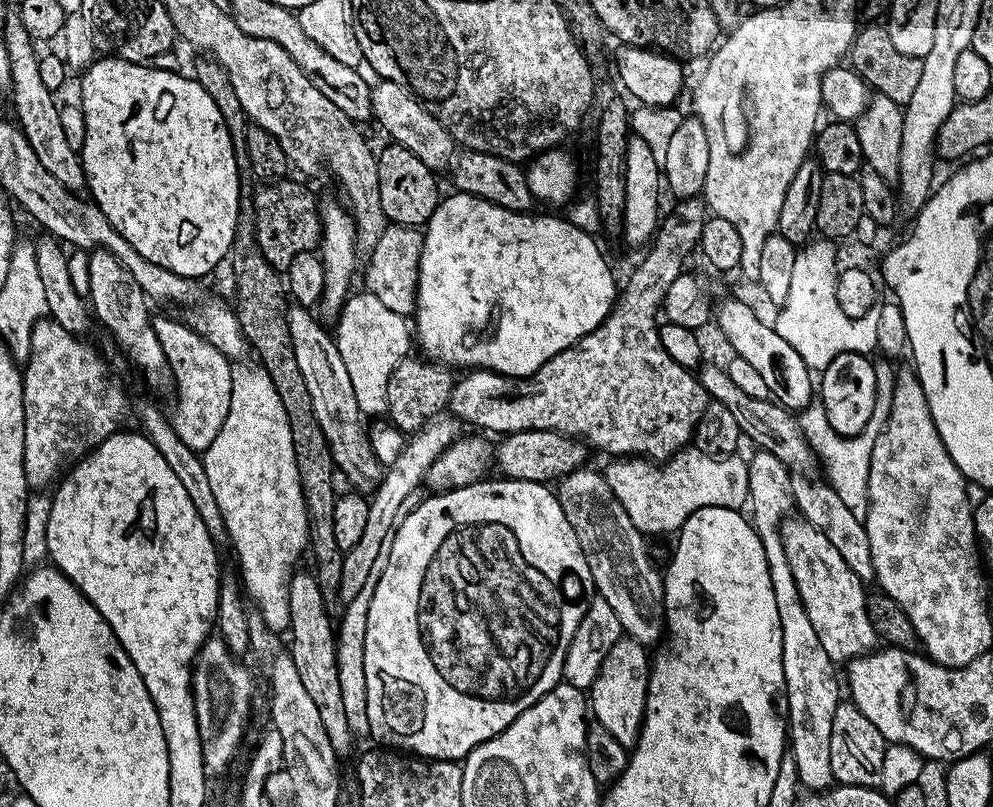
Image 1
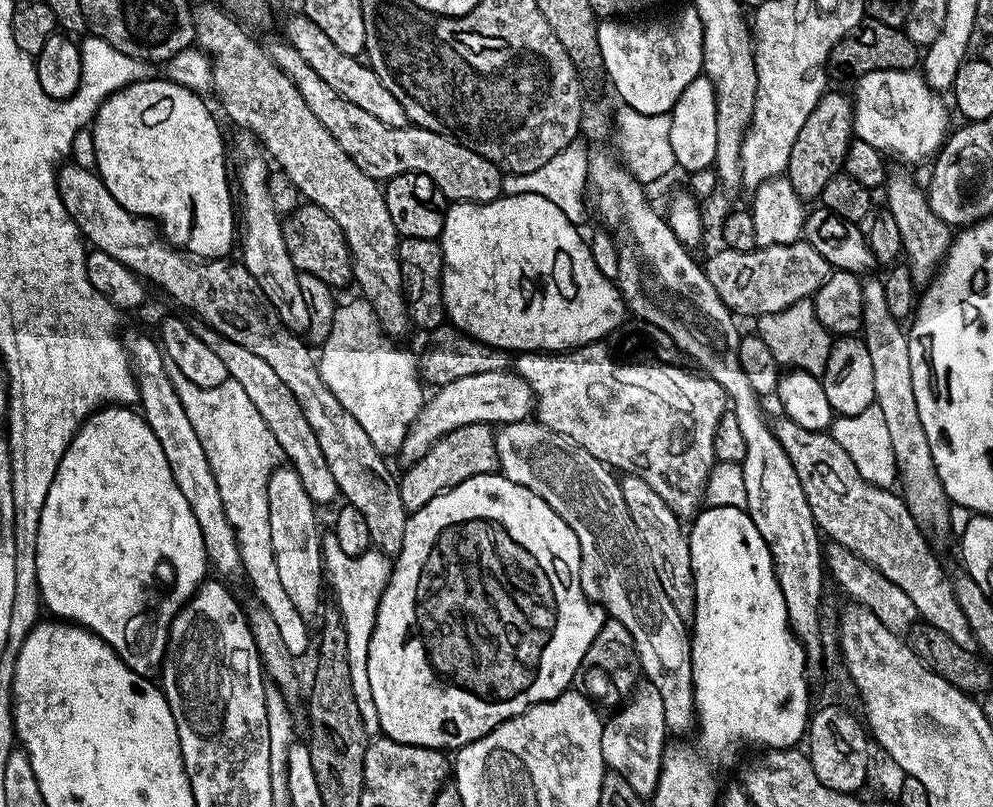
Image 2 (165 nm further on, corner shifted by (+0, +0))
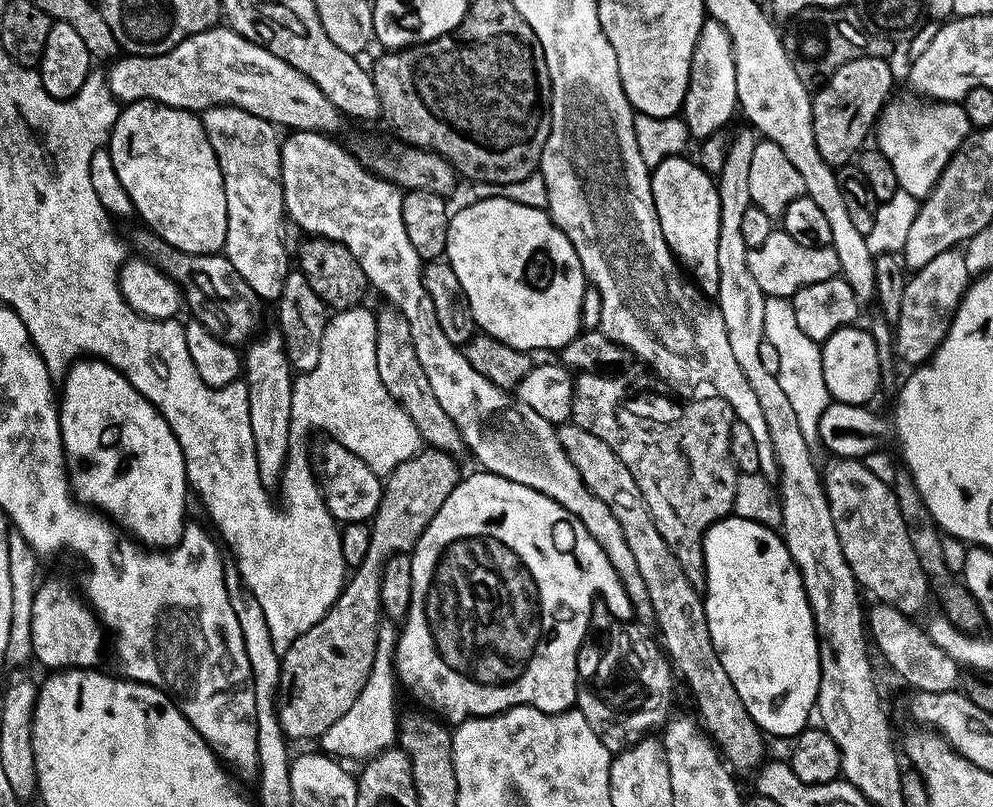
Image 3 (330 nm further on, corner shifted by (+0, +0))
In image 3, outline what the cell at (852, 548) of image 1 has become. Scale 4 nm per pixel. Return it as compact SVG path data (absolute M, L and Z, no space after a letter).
M873 603L866 612L866 626L870 631L870 640L884 660L909 684L909 689L917 692L951 692L961 683L962 668L956 663L942 646L938 646L928 636L923 627L920 628L915 619L900 613L889 604Z

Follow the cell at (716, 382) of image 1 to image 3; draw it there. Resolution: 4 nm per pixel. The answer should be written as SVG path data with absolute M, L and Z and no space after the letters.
M832 458L828 465L823 465L822 479L824 493L830 502L830 518L834 518L834 530L838 530L838 542L842 542L842 554L846 562L850 562L850 570L856 575L856 583L865 593L868 592L881 604L894 606L900 613L917 617L930 599L929 580L918 562L914 546L910 544L906 523L902 520L902 513L893 485L882 482L882 478L874 478L867 466L856 458Z

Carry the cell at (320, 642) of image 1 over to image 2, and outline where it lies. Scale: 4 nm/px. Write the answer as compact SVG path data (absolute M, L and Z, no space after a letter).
M290 466L273 467L266 490L268 499L268 525L270 546L278 570L278 582L286 590L286 598L294 602L294 610L306 618L312 618L321 611L320 591L325 591L324 551L320 545L322 529L316 521L317 505L302 486L302 478Z

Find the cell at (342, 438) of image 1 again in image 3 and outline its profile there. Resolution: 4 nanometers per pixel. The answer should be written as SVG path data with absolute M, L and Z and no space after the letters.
M220 104L217 108L210 108L202 116L204 129L206 130L206 138L210 142L210 146L214 150L214 154L218 158L218 166L222 170L222 182L226 190L226 242L224 243L222 252L227 256L230 266L234 266L234 270L238 270L238 274L242 274L242 278L246 278L246 286L250 286L250 290L261 301L272 300L279 301L284 286L284 280L290 271L290 258L286 254L286 250L282 246L282 238L280 237L280 222L285 219L284 211L284 191L282 190L282 182L280 181L280 146L282 143L281 137L276 137L278 133L277 125L271 124L268 120L258 118L254 114L250 114L241 108L235 108L233 104Z

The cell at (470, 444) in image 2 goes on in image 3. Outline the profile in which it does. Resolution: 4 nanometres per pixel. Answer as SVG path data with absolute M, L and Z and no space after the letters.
M425 447L402 462L394 471L388 473L383 481L384 493L380 499L380 509L370 521L370 550L366 550L366 558L345 579L344 589L338 598L326 610L326 614L306 634L294 638L290 647L282 653L280 658L280 689L276 691L276 717L289 741L312 740L324 735L354 702L358 702L358 694L362 694L362 686L366 686L366 678L370 678L370 670L374 666L374 654L378 646L378 626L382 619L380 607L380 591L382 590L382 570L391 556L411 553L417 542L422 538L426 526L442 510L442 502L450 498L456 485L462 479L462 471L457 457L449 456L446 452L439 452L437 448Z

